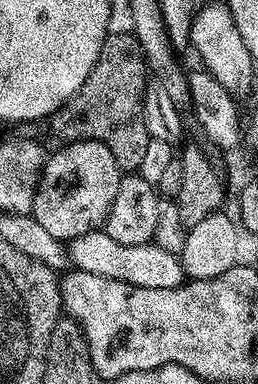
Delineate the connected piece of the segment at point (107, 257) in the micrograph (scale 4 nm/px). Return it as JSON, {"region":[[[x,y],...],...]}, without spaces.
{"region":[[[101,230],[77,236],[67,245],[67,249],[68,259],[75,269],[102,274],[102,278],[114,278],[118,282],[143,288],[179,288],[186,280],[181,257],[170,250],[162,250],[162,246],[154,242],[123,245]]]}

